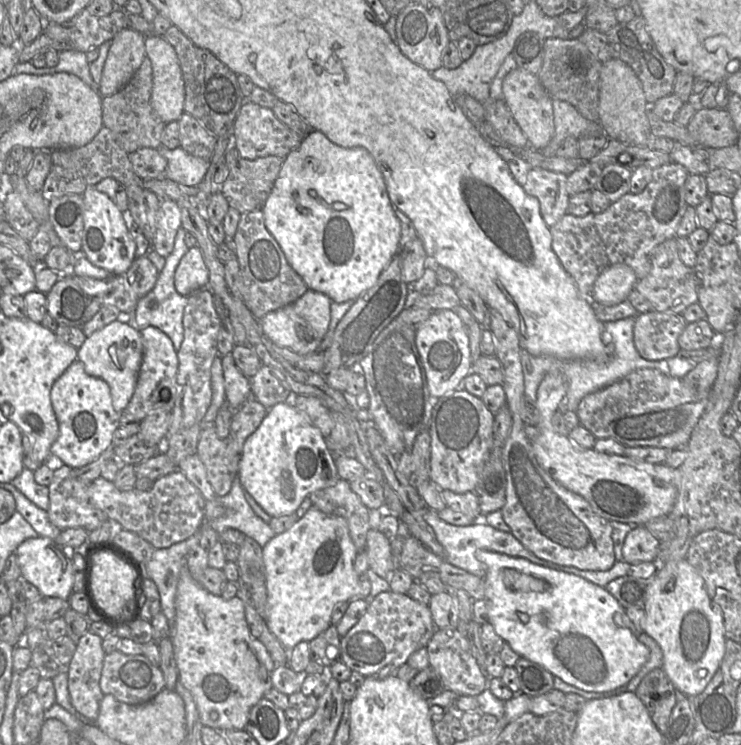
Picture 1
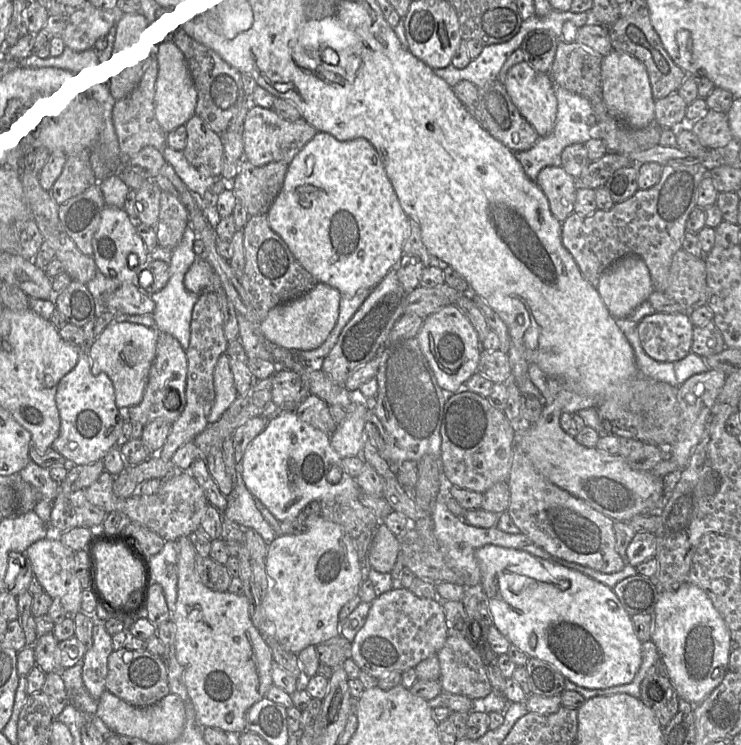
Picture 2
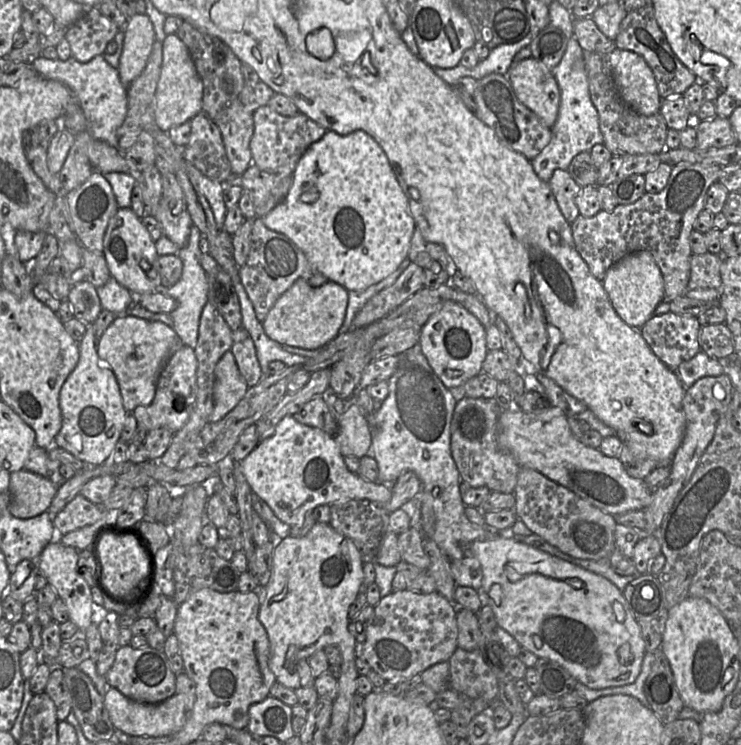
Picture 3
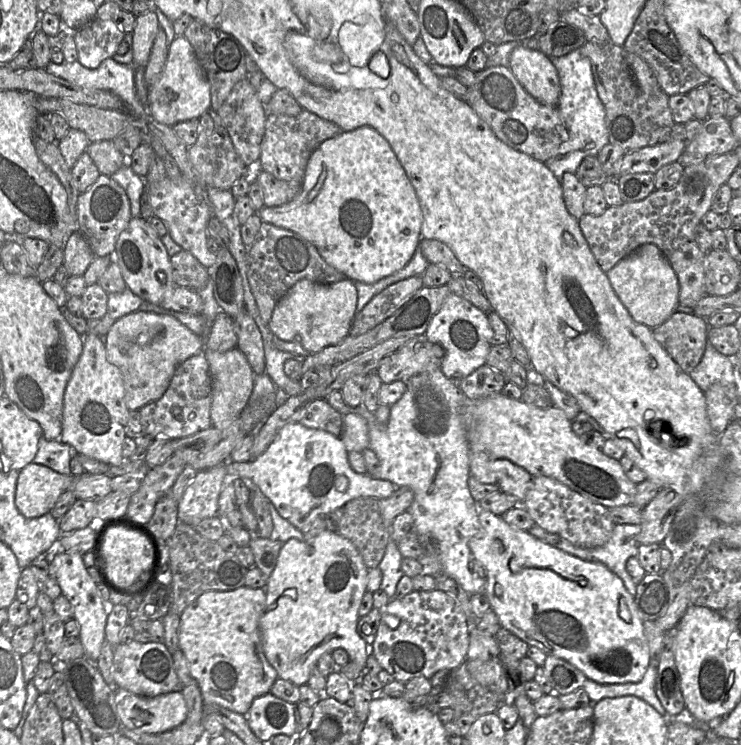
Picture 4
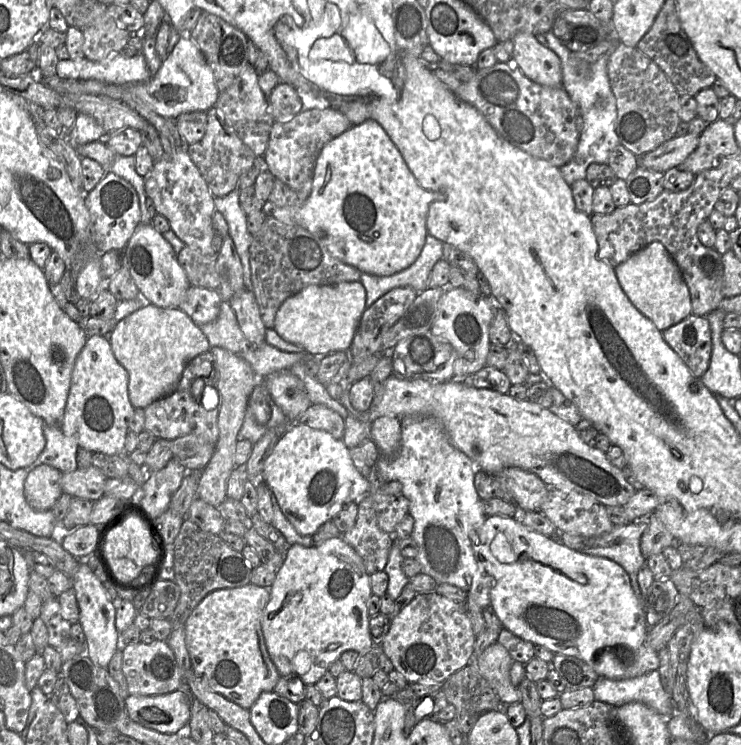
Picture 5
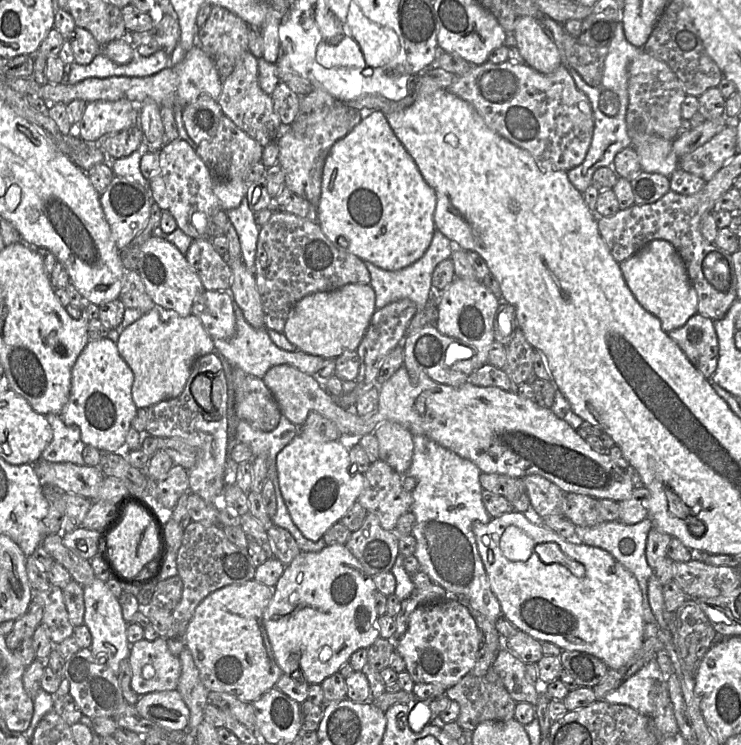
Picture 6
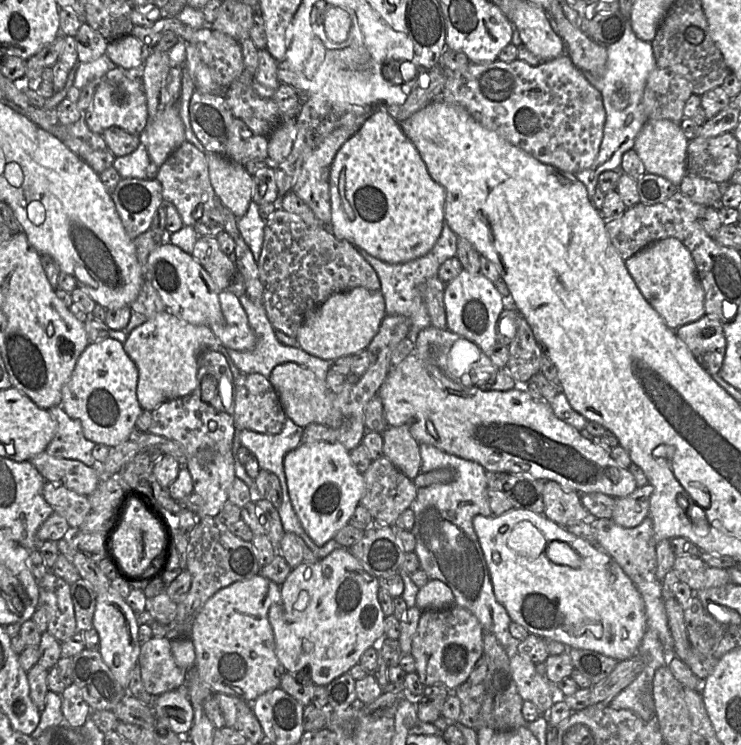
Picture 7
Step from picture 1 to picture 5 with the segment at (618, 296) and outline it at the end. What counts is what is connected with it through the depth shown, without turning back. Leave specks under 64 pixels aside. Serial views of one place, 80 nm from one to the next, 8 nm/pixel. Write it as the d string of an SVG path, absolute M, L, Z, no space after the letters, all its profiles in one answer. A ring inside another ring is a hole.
M658 241L651 242L615 267L616 278L631 303L661 332L692 314L690 292L681 271L666 248Z

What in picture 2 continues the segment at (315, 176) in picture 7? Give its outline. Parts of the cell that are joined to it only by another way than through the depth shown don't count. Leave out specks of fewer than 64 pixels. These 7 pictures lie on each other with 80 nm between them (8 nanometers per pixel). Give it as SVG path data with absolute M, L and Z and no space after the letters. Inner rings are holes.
M251 105L243 123L245 159L256 166L284 162L287 166L303 147L318 133L305 119L289 121L280 117L273 108Z

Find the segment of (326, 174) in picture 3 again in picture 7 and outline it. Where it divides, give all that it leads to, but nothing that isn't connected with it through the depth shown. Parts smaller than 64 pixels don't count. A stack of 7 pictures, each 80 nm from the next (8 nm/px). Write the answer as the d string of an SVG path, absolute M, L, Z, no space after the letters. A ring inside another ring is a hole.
M375 108L361 128L338 150L330 167L329 187L332 234L387 263L405 263L426 255L445 224L445 189L431 177L400 123L384 108Z

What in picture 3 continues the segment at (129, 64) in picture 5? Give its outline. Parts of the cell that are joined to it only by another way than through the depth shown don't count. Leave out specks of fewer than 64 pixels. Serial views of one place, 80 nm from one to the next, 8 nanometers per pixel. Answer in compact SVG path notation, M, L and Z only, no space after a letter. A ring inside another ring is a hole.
M102 55L86 63L81 63L74 57L62 61L39 56L32 66L40 77L59 81L72 91L86 117L88 132L93 139L118 149L117 130L125 121L128 106L127 87L121 82L118 69L108 64Z

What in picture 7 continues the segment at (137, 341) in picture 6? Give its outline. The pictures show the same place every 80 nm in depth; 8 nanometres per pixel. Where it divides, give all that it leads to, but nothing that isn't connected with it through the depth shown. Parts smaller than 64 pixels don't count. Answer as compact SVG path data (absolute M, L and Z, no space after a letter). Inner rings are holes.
M168 310L135 327L123 348L138 368L136 395L142 409L153 411L165 401L192 393L197 386L200 355L206 350L218 351L221 345L210 327L186 322Z

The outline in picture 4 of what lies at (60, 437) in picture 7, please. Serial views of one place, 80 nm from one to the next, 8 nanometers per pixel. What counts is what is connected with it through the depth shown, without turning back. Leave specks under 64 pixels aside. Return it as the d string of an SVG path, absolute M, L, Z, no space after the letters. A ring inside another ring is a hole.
M42 435L32 462L45 465L60 474L71 475L69 465L72 459L71 450L74 449L59 439L47 440Z

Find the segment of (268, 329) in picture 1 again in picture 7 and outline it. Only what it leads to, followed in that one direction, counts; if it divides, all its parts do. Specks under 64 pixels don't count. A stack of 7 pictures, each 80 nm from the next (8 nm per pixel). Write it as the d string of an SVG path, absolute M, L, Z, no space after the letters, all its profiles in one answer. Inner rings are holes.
M357 287L336 293L305 318L296 336L298 347L328 361L351 356L367 349L386 315L381 291Z

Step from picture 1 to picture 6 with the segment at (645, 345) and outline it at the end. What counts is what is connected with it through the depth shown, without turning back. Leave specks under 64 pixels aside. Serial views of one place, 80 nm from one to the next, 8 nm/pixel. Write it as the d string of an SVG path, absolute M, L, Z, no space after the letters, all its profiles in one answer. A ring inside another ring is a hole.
M695 314L681 327L668 333L693 366L705 378L711 379L716 371L719 346L714 321L700 314Z

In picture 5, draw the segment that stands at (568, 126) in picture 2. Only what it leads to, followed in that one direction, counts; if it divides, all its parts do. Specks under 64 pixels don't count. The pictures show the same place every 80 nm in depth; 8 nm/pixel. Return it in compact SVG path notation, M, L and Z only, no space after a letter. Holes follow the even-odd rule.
M550 30L544 35L536 36L540 43L553 50L559 57L562 71L562 87L568 93L572 102L579 110L582 119L577 150L573 158L565 165L559 167L559 171L565 182L571 186L577 180L583 180L586 170L592 163L607 164L608 156L612 149L620 145L615 131L617 118L616 99L612 92L608 73L608 54L601 55L589 68L589 72L582 74L577 69L577 59L571 56L575 52L570 51Z

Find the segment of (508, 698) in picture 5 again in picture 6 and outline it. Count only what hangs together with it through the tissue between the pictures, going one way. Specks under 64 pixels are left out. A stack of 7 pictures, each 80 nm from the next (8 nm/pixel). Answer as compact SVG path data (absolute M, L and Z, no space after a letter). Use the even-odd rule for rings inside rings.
M500 649L491 667L516 702L528 702L533 706L536 705L537 687L526 672L526 663L519 657L507 649Z

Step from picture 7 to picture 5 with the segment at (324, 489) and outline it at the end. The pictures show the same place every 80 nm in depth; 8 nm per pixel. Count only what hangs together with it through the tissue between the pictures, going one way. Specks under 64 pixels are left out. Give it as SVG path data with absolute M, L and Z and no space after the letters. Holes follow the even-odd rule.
M293 423L275 444L272 453L265 461L263 480L275 496L283 514L303 536L312 536L326 521L352 502L368 494L370 482L354 467L349 450L340 439L326 431L310 428L300 423Z

